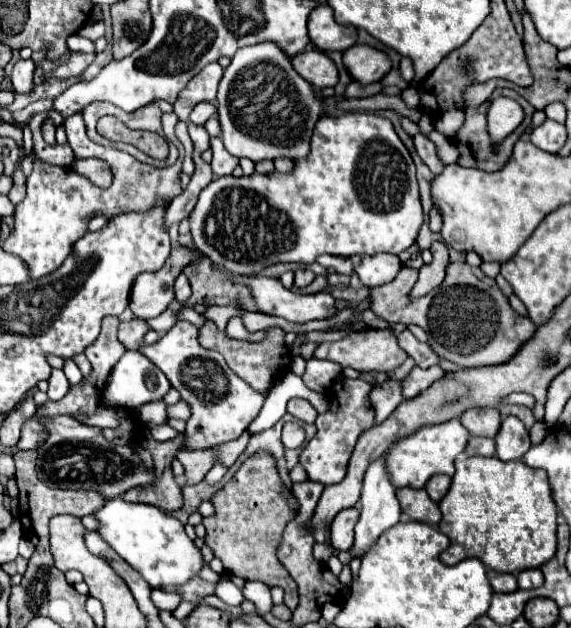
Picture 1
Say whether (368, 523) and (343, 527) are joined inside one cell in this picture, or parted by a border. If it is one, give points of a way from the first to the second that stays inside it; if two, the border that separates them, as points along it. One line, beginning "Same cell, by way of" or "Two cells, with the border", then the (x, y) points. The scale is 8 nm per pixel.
Two cells, with the border (350, 551), (354, 546), (354, 529), (360, 518), (360, 510)

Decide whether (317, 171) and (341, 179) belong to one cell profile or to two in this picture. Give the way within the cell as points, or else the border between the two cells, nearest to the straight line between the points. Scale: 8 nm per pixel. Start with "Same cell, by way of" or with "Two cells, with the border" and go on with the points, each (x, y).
Same cell, by way of (318, 170)

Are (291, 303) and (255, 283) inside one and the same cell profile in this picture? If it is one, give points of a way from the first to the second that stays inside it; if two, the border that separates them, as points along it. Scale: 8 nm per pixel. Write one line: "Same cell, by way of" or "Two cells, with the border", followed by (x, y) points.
Same cell, by way of (286, 306)

